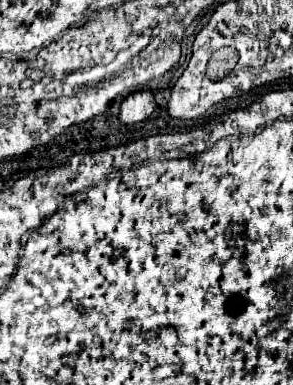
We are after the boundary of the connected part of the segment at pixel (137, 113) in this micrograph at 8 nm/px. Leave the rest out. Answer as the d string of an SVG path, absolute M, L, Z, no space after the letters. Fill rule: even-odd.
M137 90L121 102L119 120L123 124L137 124L137 122L145 120L153 112L153 108L155 108L153 92L151 90Z

